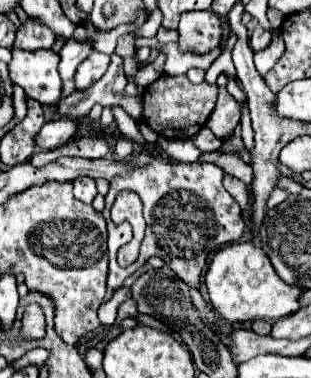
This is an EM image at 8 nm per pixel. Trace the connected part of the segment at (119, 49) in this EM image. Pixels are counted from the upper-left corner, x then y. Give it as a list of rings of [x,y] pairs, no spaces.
[[[124,34],[117,41],[115,53],[120,56],[121,54],[131,54],[131,56],[133,56],[136,59],[138,68],[140,69],[142,65],[140,61],[137,59],[133,46],[134,46],[133,36],[131,34]]]

